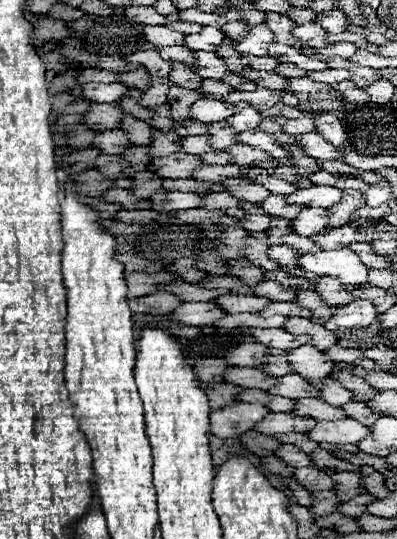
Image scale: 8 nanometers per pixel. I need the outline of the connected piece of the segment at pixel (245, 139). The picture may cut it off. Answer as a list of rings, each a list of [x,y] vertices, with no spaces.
[[[252,129],[252,131],[246,131],[246,133],[238,133],[236,143],[248,145],[248,147],[252,147],[252,149],[260,149],[260,151],[264,151],[266,155],[270,155],[270,157],[274,157],[274,159],[284,159],[284,157],[288,157],[288,151],[284,151],[282,147],[276,145],[274,135],[262,133],[262,131],[258,131],[258,129]]]

